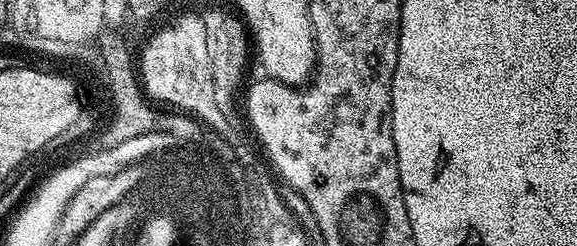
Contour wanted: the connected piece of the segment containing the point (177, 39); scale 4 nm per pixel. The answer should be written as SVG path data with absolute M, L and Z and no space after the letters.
M185 16L178 25L159 34L148 47L144 70L146 70L146 79L141 86L143 90L147 89L148 99L156 98L167 106L176 106L177 109L192 114L196 119L205 117L208 127L223 127L224 120L220 117L220 113L224 107L215 95L217 83L214 80L212 65L209 64L205 27L201 18Z

